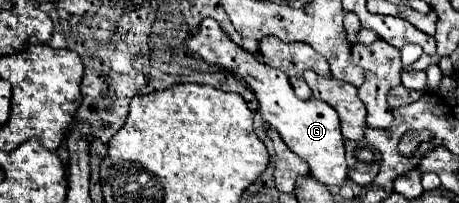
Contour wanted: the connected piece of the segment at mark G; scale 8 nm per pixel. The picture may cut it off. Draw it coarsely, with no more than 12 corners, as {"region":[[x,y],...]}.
{"region":[[213,18],[185,40],[253,90],[263,120],[325,186],[347,180],[339,116]]}

